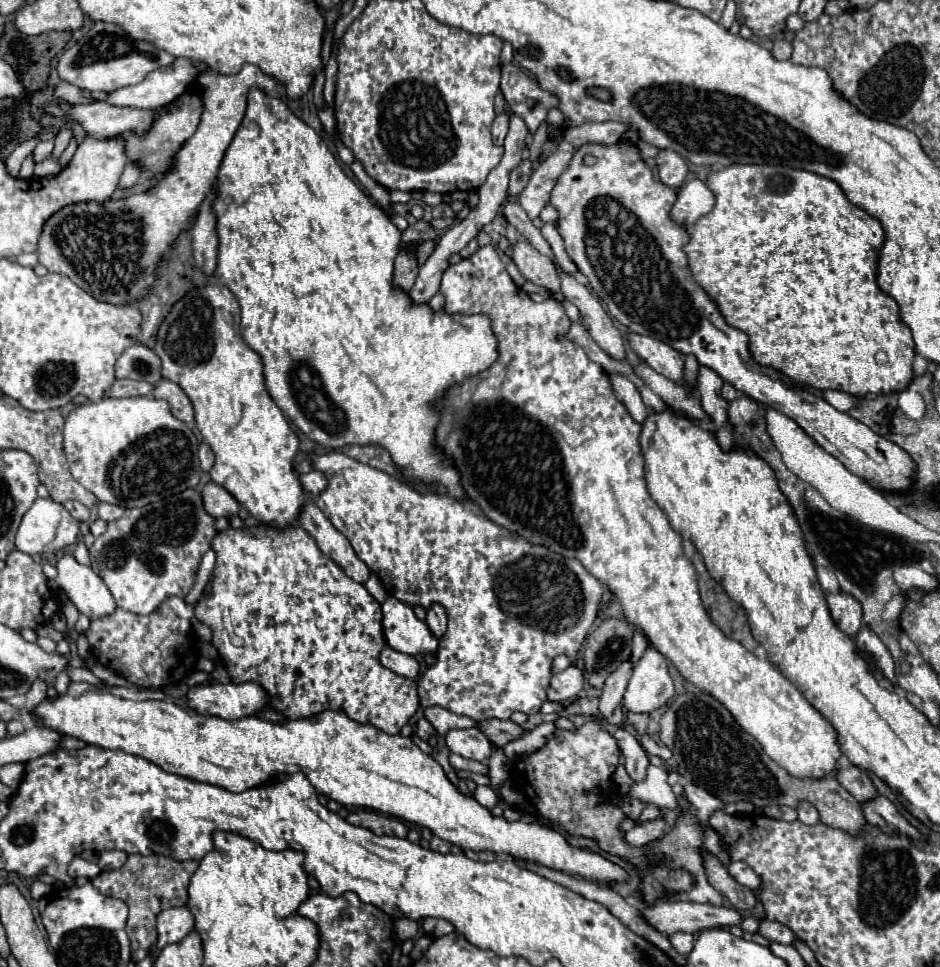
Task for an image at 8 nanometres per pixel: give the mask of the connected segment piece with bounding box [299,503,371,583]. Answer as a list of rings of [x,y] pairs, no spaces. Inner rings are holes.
[[[307,503],[301,511],[299,525],[317,541],[319,549],[327,557],[331,557],[353,581],[365,583],[369,579],[369,567],[355,555],[347,537],[331,525],[331,521],[321,513],[319,507]]]

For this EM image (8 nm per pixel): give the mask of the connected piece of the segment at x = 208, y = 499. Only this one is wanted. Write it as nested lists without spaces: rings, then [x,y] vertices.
[[[207,483],[203,487],[201,497],[203,497],[205,511],[215,519],[217,517],[231,517],[231,515],[237,515],[237,511],[239,511],[237,499],[217,483]]]

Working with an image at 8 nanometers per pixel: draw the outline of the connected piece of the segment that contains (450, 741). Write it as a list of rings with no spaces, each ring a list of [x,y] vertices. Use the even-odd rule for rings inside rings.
[[[477,727],[451,729],[445,735],[445,743],[447,743],[449,751],[459,753],[459,755],[473,759],[473,761],[481,761],[481,763],[487,761],[491,757],[491,751],[493,751],[489,739]]]

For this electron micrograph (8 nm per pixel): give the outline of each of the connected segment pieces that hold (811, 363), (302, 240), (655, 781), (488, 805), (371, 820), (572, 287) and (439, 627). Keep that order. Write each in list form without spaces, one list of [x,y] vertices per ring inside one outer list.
[[[735,163],[725,169],[711,171],[707,175],[705,183],[715,195],[715,207],[711,213],[701,217],[693,225],[693,229],[689,231],[689,243],[683,245],[683,251],[689,257],[689,267],[691,267],[693,279],[715,301],[715,305],[721,311],[721,315],[725,317],[725,321],[731,327],[741,329],[743,333],[749,335],[749,351],[751,351],[753,359],[763,367],[773,367],[779,373],[785,373],[795,383],[809,385],[819,391],[835,389],[835,391],[849,393],[853,397],[887,395],[887,393],[903,391],[909,385],[909,381],[913,379],[911,365],[913,365],[913,357],[915,357],[915,343],[913,343],[909,327],[903,323],[903,319],[899,315],[899,307],[897,307],[895,299],[885,295],[877,287],[877,257],[879,257],[879,251],[885,241],[881,223],[877,219],[873,219],[871,215],[867,215],[863,209],[849,203],[849,199],[845,197],[845,193],[841,191],[841,187],[835,181],[809,173],[809,171],[803,171],[803,169],[793,169],[793,167],[785,167],[785,165]]]
[[[251,89],[247,95],[247,113],[225,151],[225,157],[219,167],[217,197],[213,199],[213,213],[217,217],[218,256],[215,277],[217,277],[239,301],[241,305],[241,335],[245,343],[261,357],[265,367],[265,385],[269,395],[275,399],[279,409],[315,443],[321,443],[329,449],[341,449],[345,445],[367,445],[377,443],[385,447],[393,461],[401,467],[407,479],[417,477],[425,483],[433,483],[441,491],[445,489],[455,499],[465,499],[465,493],[459,485],[459,473],[453,467],[451,459],[445,457],[433,441],[435,427],[439,423],[439,413],[433,409],[431,401],[441,397],[447,387],[463,381],[465,377],[477,375],[491,367],[497,359],[497,339],[491,331],[491,321],[487,315],[449,315],[445,311],[433,313],[429,305],[411,305],[411,299],[405,291],[393,289],[393,261],[399,253],[401,231],[391,223],[391,219],[365,197],[365,193],[341,171],[337,158],[327,149],[325,141],[305,125],[293,111],[275,97],[269,97],[261,89]]]
[[[649,765],[645,781],[633,783],[627,795],[633,799],[639,799],[643,803],[659,805],[663,809],[677,809],[679,807],[679,801],[673,795],[671,785],[667,783],[667,771],[661,767],[655,767],[655,765]]]
[[[477,785],[477,789],[473,791],[473,799],[475,799],[479,805],[483,805],[485,809],[493,809],[493,807],[497,805],[497,795],[495,795],[495,791],[493,791],[491,787],[487,787],[487,785]]]
[[[355,809],[347,815],[347,821],[351,825],[365,827],[377,835],[395,835],[395,837],[405,837],[407,835],[407,825],[395,817],[381,815],[371,809]]]
[[[559,271],[561,275],[561,291],[565,299],[569,299],[573,305],[577,305],[581,313],[581,323],[593,337],[593,341],[611,357],[617,361],[625,359],[625,345],[621,331],[613,325],[611,317],[605,313],[601,301],[581,283],[575,281],[575,277]]]
[[[433,603],[427,609],[427,625],[435,637],[443,637],[443,633],[447,631],[447,613],[443,605]]]

